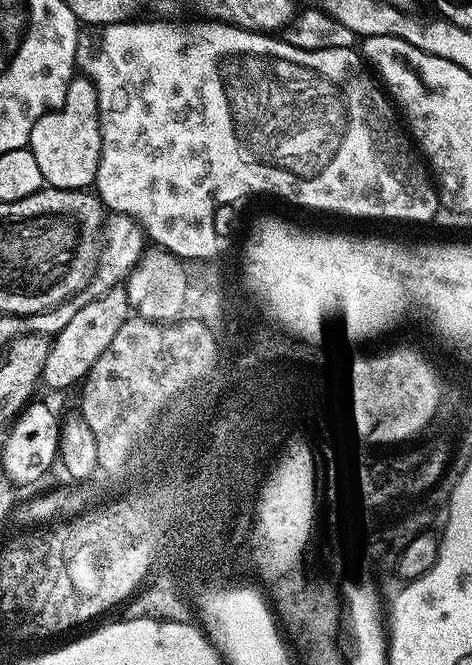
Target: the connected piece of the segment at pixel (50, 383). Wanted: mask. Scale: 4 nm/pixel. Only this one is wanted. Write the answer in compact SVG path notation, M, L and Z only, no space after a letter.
M122 286L107 292L102 298L95 299L94 302L90 302L89 305L78 310L78 313L74 314L69 325L53 337L53 340L48 347L46 362L43 363L43 387L46 386L48 388L56 388L56 390L63 390L67 385L76 381L76 378L80 376L80 372L83 374L88 373L93 368L95 359L109 348L114 340L114 336L118 334L118 330L120 330L130 318L131 312L132 309L127 300L126 289Z

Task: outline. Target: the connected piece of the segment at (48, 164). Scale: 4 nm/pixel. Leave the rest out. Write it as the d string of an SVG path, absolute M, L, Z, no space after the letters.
M73 75L58 106L45 112L42 118L38 118L38 122L34 122L28 147L38 161L38 170L42 170L42 178L47 187L79 186L88 190L95 185L102 154L102 134L96 86L87 76Z

